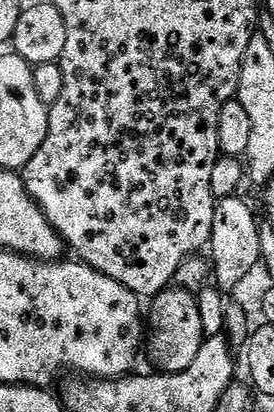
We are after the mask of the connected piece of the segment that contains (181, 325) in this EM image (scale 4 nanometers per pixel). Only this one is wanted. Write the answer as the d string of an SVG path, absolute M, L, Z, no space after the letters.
M177 286L151 299L146 318L146 353L157 373L179 374L196 360L206 339L204 318L197 301L195 295Z

